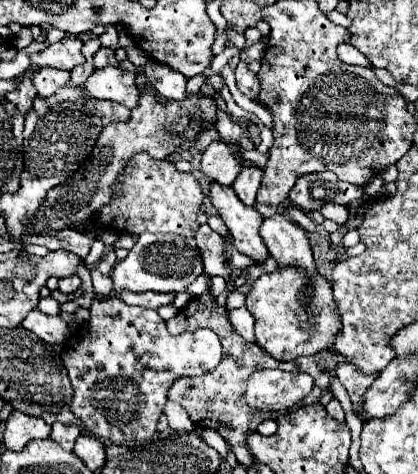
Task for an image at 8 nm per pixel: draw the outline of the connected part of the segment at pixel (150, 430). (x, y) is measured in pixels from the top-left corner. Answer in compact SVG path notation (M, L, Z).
M116 297L92 301L90 313L92 317L70 337L70 341L62 349L62 361L74 387L72 411L76 413L76 417L80 417L80 421L88 429L88 435L108 439L114 445L150 439L156 433L160 415L164 413L164 405L168 401L166 393L170 385L180 377L202 377L216 369L222 359L222 345L212 329L186 331L174 337L168 333L164 319L160 319L154 309L130 307L120 303Z

